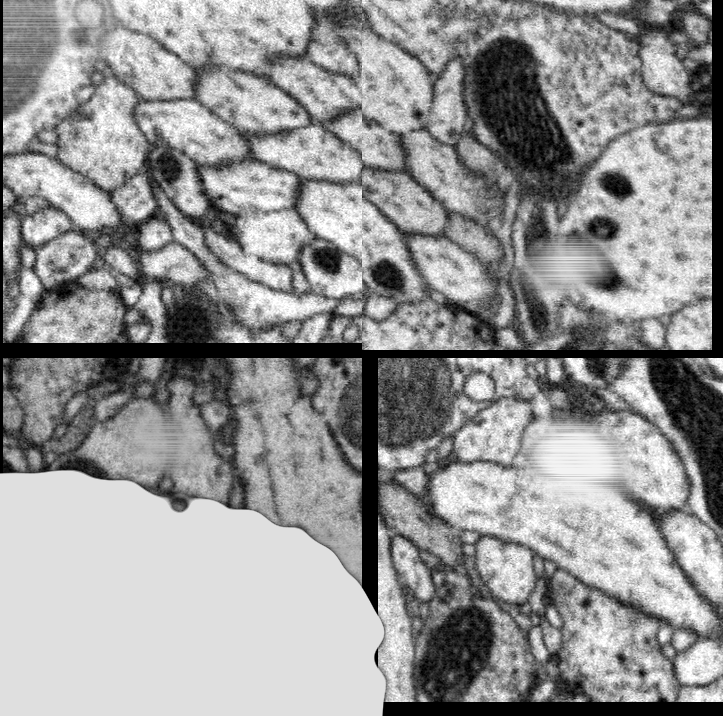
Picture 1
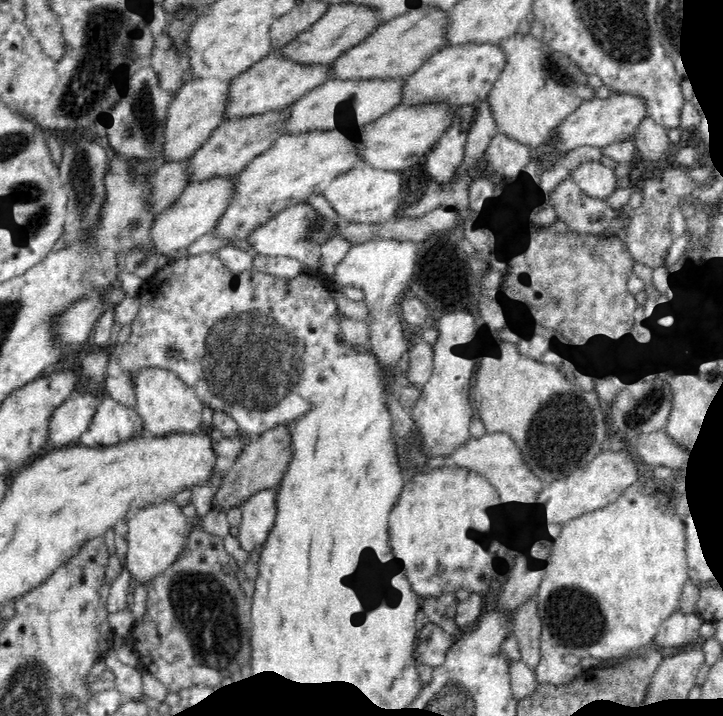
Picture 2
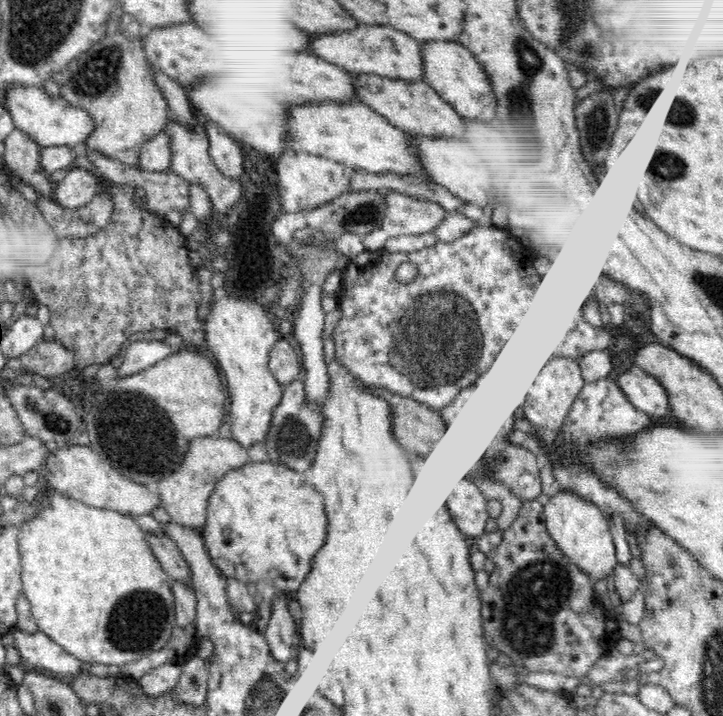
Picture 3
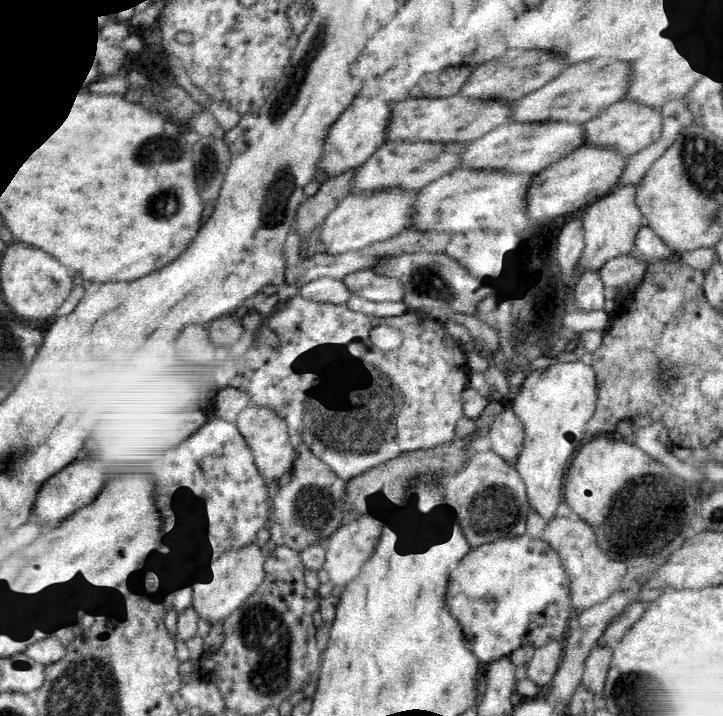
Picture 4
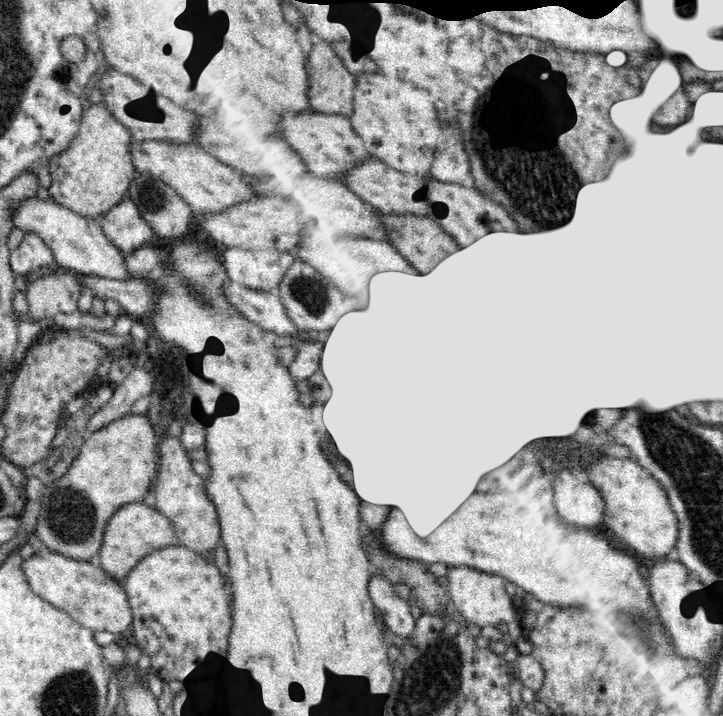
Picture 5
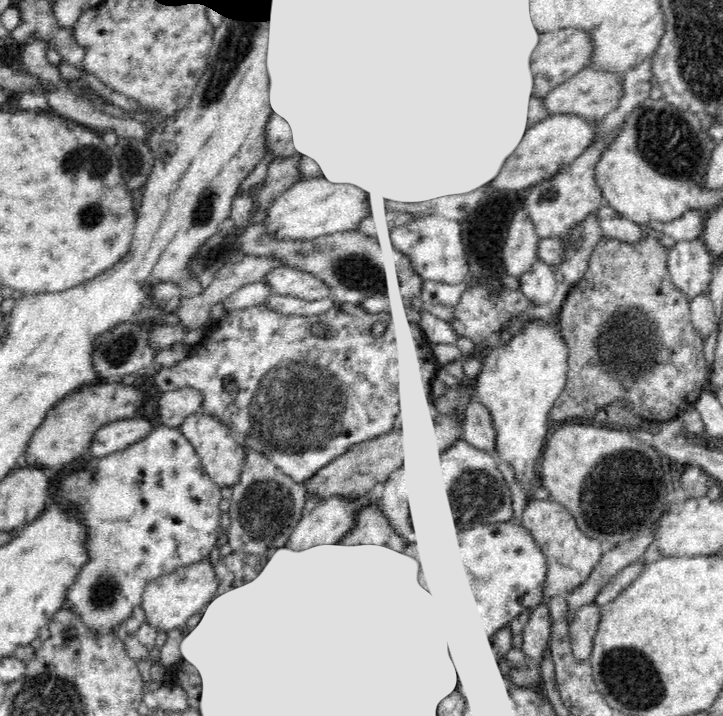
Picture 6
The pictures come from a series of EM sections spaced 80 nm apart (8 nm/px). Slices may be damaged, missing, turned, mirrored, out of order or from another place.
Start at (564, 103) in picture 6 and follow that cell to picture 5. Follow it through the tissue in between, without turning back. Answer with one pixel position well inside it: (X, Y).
(207, 186)

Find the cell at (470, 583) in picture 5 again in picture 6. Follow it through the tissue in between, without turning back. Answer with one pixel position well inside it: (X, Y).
(169, 603)

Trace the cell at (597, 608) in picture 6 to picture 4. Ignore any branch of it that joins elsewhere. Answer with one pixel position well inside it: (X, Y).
(597, 666)

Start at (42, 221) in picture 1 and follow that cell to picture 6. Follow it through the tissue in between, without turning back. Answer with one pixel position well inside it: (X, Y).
(691, 267)

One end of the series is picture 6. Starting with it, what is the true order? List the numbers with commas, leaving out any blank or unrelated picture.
6, 4, 3, 2, 1, 5

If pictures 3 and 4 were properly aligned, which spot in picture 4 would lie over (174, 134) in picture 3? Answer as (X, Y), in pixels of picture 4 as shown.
(624, 216)

